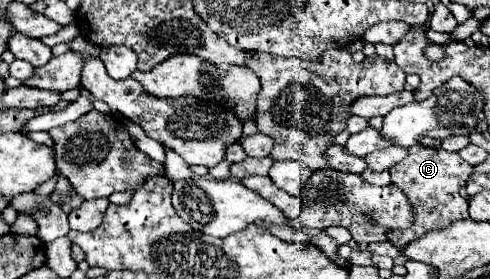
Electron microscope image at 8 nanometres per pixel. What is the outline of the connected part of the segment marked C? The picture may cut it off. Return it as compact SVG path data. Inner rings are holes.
M420 143L410 147L406 159L402 159L402 163L394 165L390 169L390 175L392 175L392 183L396 187L402 187L402 191L406 191L406 197L410 199L410 205L414 207L416 219L410 227L406 227L402 231L386 231L388 241L394 247L404 249L410 241L420 239L428 231L444 229L454 221L468 219L468 199L460 195L460 187L466 183L466 179L470 177L472 171L474 169L458 153L450 153L442 147L438 147L438 149L424 147Z

